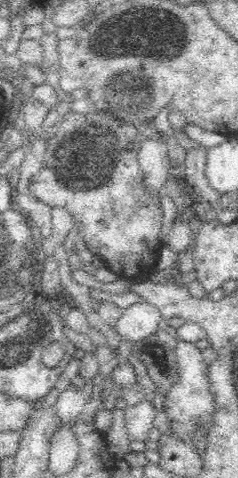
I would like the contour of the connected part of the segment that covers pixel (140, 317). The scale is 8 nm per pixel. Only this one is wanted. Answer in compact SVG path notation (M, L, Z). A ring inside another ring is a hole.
M137 302L123 310L115 330L121 334L121 340L143 340L161 332L161 312L153 302Z

